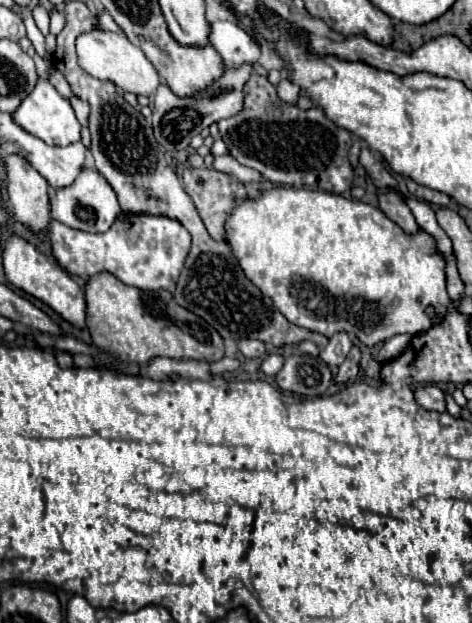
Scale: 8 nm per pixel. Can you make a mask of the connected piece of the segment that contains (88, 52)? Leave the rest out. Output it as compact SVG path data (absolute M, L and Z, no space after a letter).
M94 30L94 32L82 34L76 40L76 50L78 50L80 66L90 76L94 76L98 80L110 80L124 92L152 98L154 92L158 90L158 84L162 84L156 68L148 62L148 58L142 54L142 50L138 46L134 46L123 33Z

